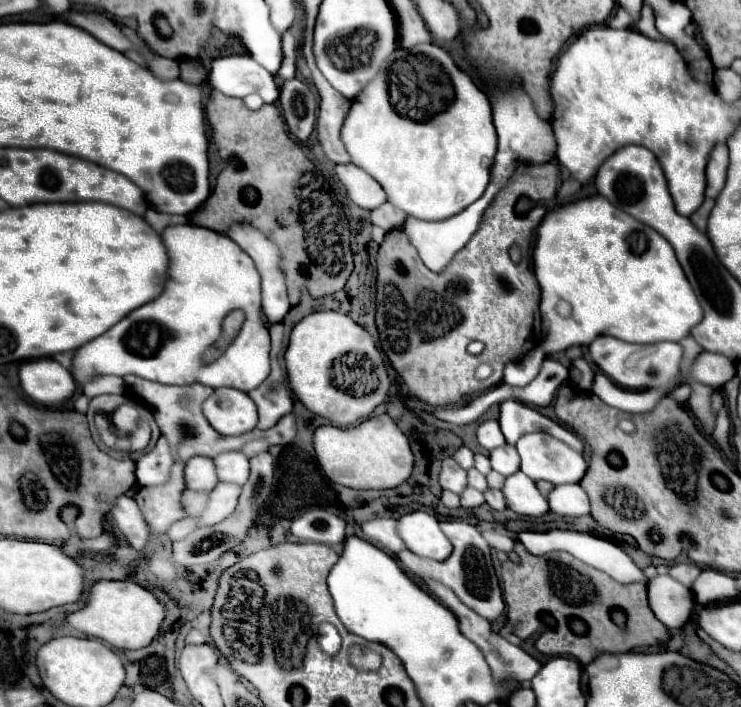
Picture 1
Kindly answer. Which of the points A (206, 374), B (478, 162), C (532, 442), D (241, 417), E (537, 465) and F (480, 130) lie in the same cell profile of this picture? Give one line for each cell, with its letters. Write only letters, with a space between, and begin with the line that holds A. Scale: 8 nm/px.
A
B F
C E
D

